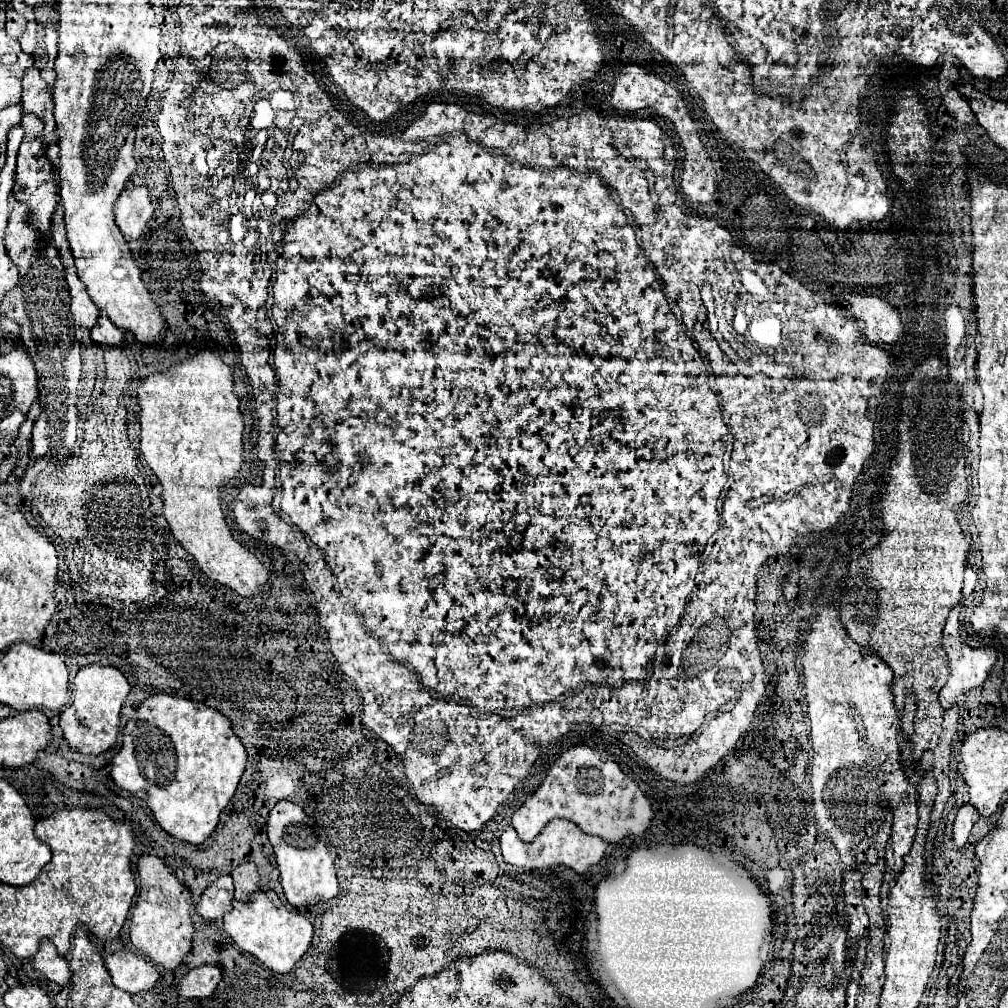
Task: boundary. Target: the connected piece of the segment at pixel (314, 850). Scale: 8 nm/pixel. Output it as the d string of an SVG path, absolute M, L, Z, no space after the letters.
M279 801L267 817L267 837L273 845L277 869L281 873L279 881L283 893L293 907L327 901L339 893L335 865L329 855L329 849L319 841L313 827L307 823L305 811L299 805L289 801Z

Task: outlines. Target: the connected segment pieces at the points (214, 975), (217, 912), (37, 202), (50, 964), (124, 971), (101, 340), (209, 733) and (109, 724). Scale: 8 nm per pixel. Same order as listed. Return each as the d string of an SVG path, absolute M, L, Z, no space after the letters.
M201 965L197 969L191 969L181 979L177 993L187 999L203 999L203 997L213 995L219 981L221 981L221 971L217 967Z
M223 875L219 879L215 879L201 895L201 901L197 905L197 913L203 919L215 921L219 917L223 917L223 913L227 913L231 909L231 901L233 901L233 881L231 875Z
M29 113L29 115L23 115L21 127L25 129L25 137L19 147L15 185L13 185L11 193L13 193L13 199L25 201L25 205L29 205L29 221L37 219L37 225L35 225L37 231L49 233L49 225L53 223L53 215L59 205L59 201L57 201L59 187L57 187L57 179L55 179L55 169L43 149L43 121L39 117L33 117L33 113Z
M49 939L41 941L39 951L31 961L31 967L57 985L67 985L71 979L71 971L69 971L67 961L57 955L57 949Z
M115 951L105 957L105 967L113 979L113 985L127 993L149 991L159 979L157 967L131 951Z
M101 315L95 323L95 327L91 329L91 339L97 345L119 345L123 341L123 331L119 327L115 327L105 315Z
M159 693L145 699L137 709L135 717L125 725L123 747L111 761L111 777L121 789L141 797L153 811L157 823L169 835L183 839L187 843L203 843L215 831L219 823L219 815L229 803L229 799L233 797L237 783L245 771L245 765L247 765L245 747L239 741L239 737L233 733L231 721L225 715L221 715L219 711L207 705L193 703L183 697Z
M103 665L81 667L73 681L71 703L65 707L59 721L63 727L63 737L67 739L69 747L83 755L99 755L111 749L117 741L119 711L127 695L129 695L129 683L119 669Z

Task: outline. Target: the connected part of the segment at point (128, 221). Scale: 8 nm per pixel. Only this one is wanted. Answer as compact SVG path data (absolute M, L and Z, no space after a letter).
M127 187L121 191L115 203L115 223L125 239L141 237L151 215L153 205L147 187Z

